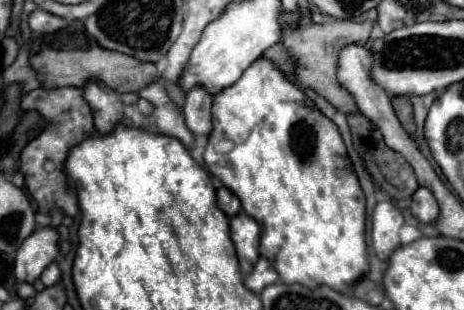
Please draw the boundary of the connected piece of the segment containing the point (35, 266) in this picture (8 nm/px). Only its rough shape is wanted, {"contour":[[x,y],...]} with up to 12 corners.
{"contour":[[36,227],[16,253],[32,283],[58,255],[58,229]]}

